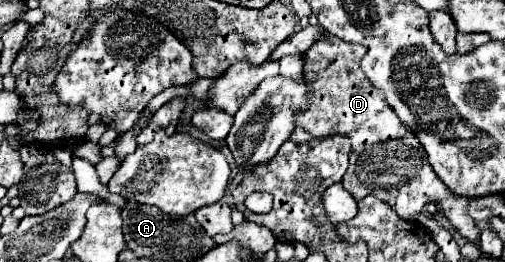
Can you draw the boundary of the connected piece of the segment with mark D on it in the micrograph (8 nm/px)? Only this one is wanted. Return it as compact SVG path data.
M323 33L323 37L303 53L309 107L295 115L295 127L305 129L311 137L345 135L351 139L353 149L349 169L341 183L355 199L375 195L407 221L413 221L425 203L439 201L451 225L465 239L479 243L479 231L475 229L473 219L467 215L469 199L451 193L445 183L441 183L425 159L425 151L413 131L409 131L409 127L397 119L395 111L385 103L381 91L375 91L375 87L369 83L367 75L359 67L365 51L365 45L347 43Z

